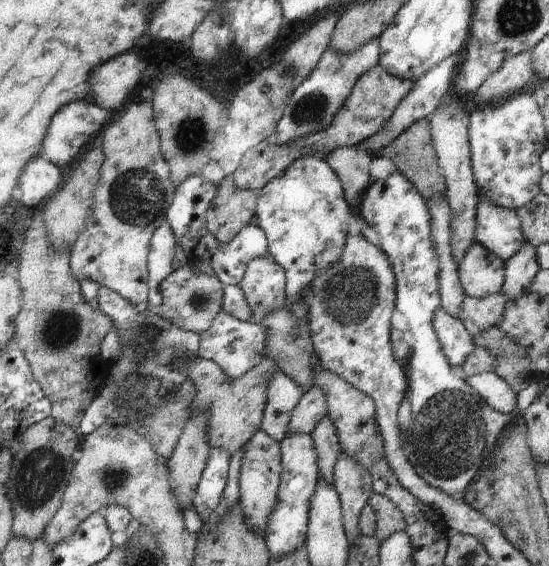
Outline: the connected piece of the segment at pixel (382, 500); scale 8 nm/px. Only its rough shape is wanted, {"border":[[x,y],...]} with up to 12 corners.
{"border":[[384,495],[368,504],[376,517],[375,537],[386,540],[406,529],[399,508]]}

